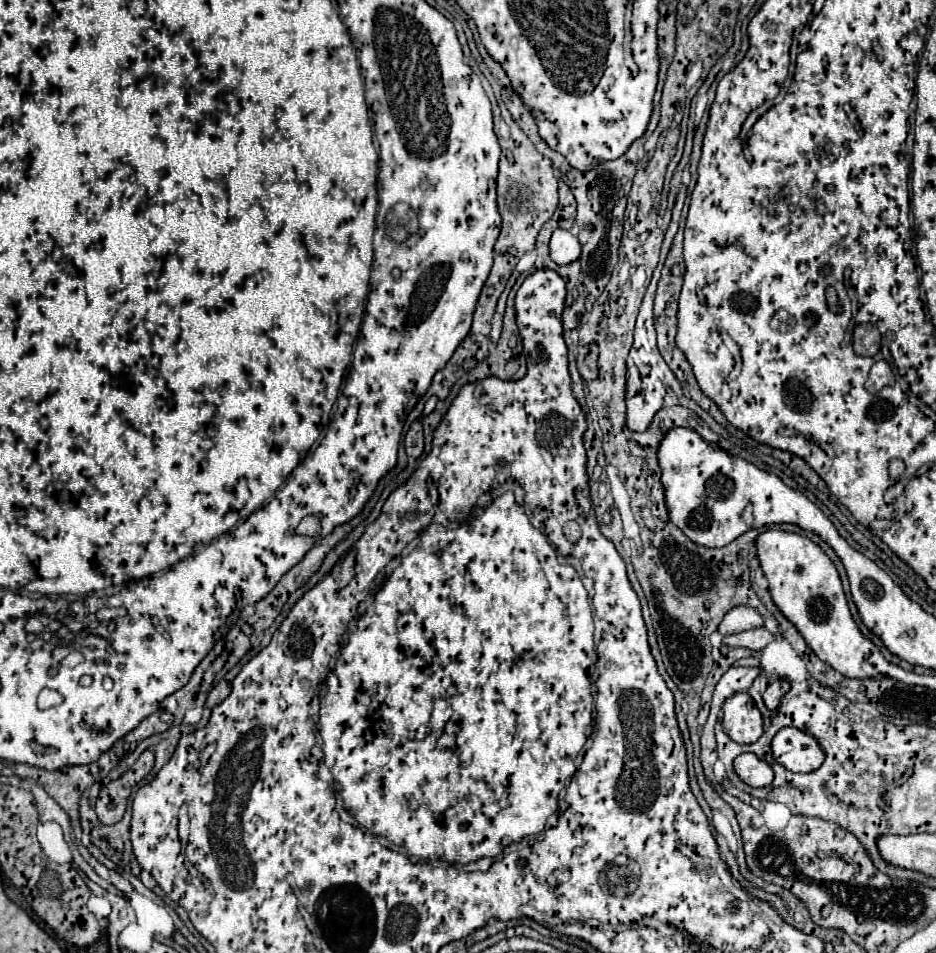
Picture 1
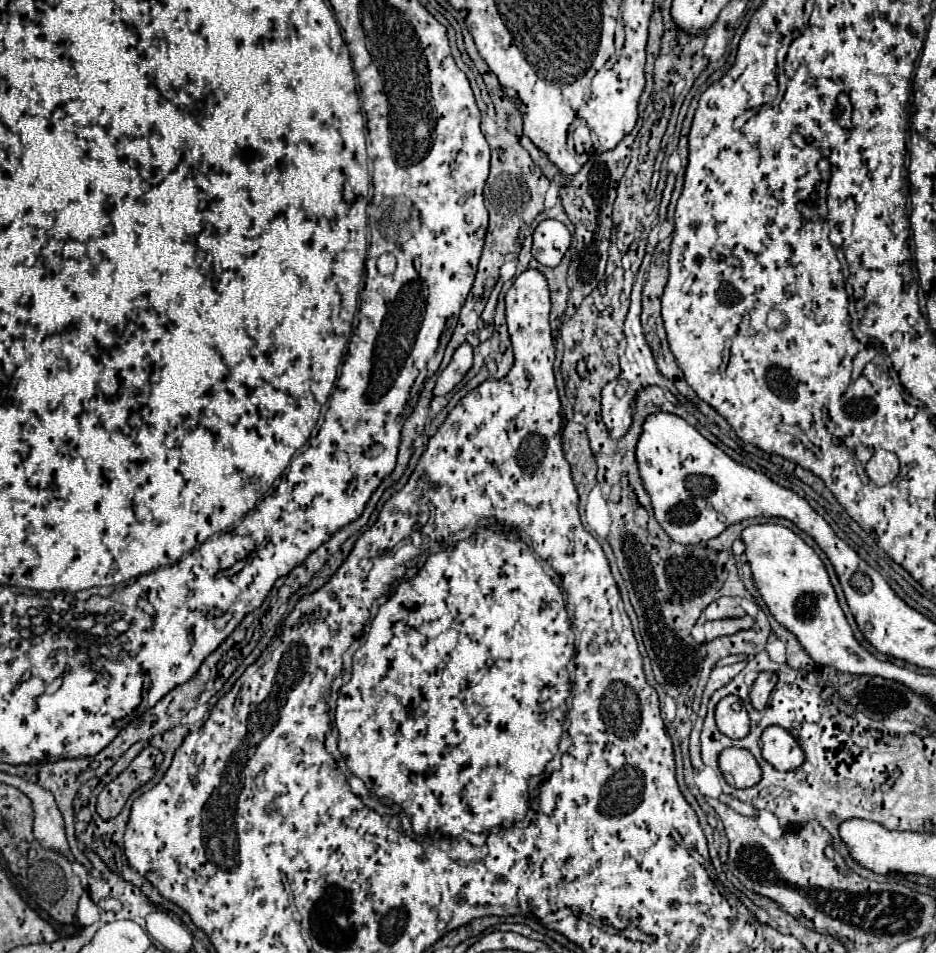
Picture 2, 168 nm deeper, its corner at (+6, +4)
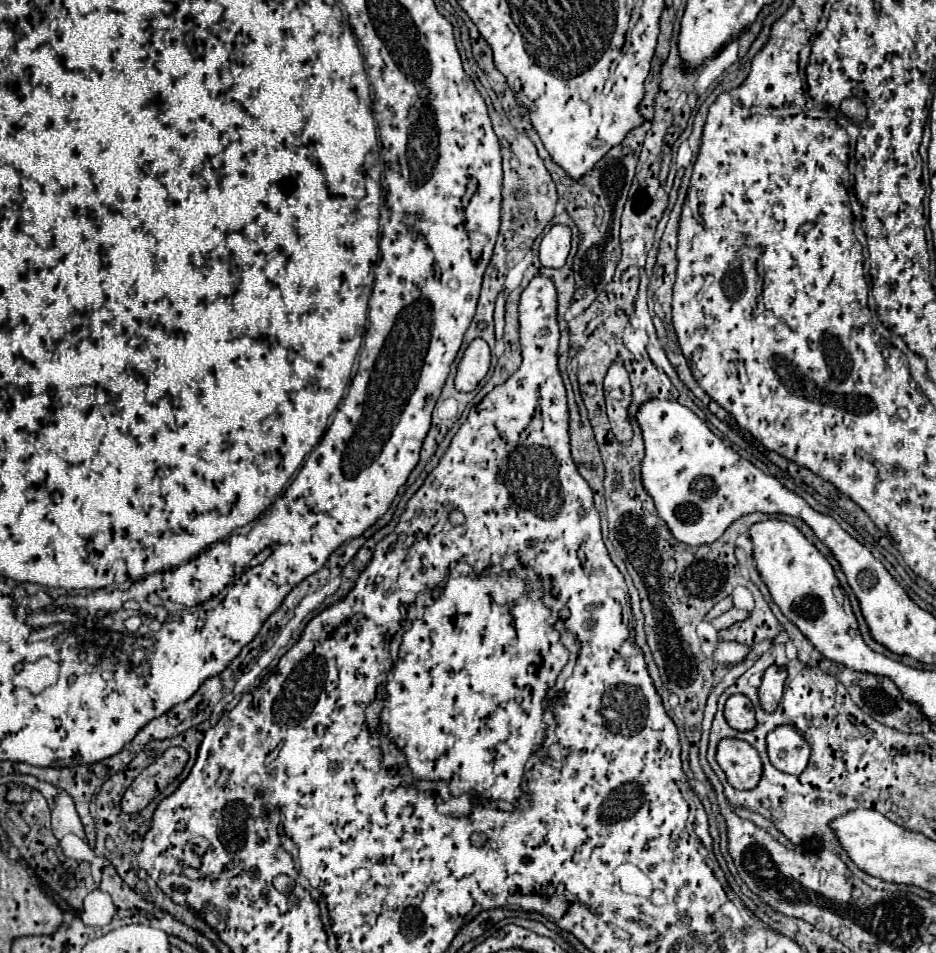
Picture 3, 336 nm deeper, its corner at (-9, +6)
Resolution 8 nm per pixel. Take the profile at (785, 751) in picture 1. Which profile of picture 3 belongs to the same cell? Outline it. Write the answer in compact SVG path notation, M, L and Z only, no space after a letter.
M778 726L774 728L768 738L768 756L770 762L788 774L802 774L808 766L810 758L810 744L796 732L792 726Z

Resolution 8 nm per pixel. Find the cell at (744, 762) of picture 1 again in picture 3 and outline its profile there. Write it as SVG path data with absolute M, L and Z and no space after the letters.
M726 738L718 744L716 760L736 790L754 790L762 778L762 760L744 740Z

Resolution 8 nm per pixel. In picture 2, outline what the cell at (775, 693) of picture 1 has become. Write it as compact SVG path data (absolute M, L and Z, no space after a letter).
M761 672L757 676L757 680L753 682L753 688L751 688L751 694L749 694L753 708L763 710L767 706L767 700L769 700L769 694L771 694L775 682L777 682L775 672Z

